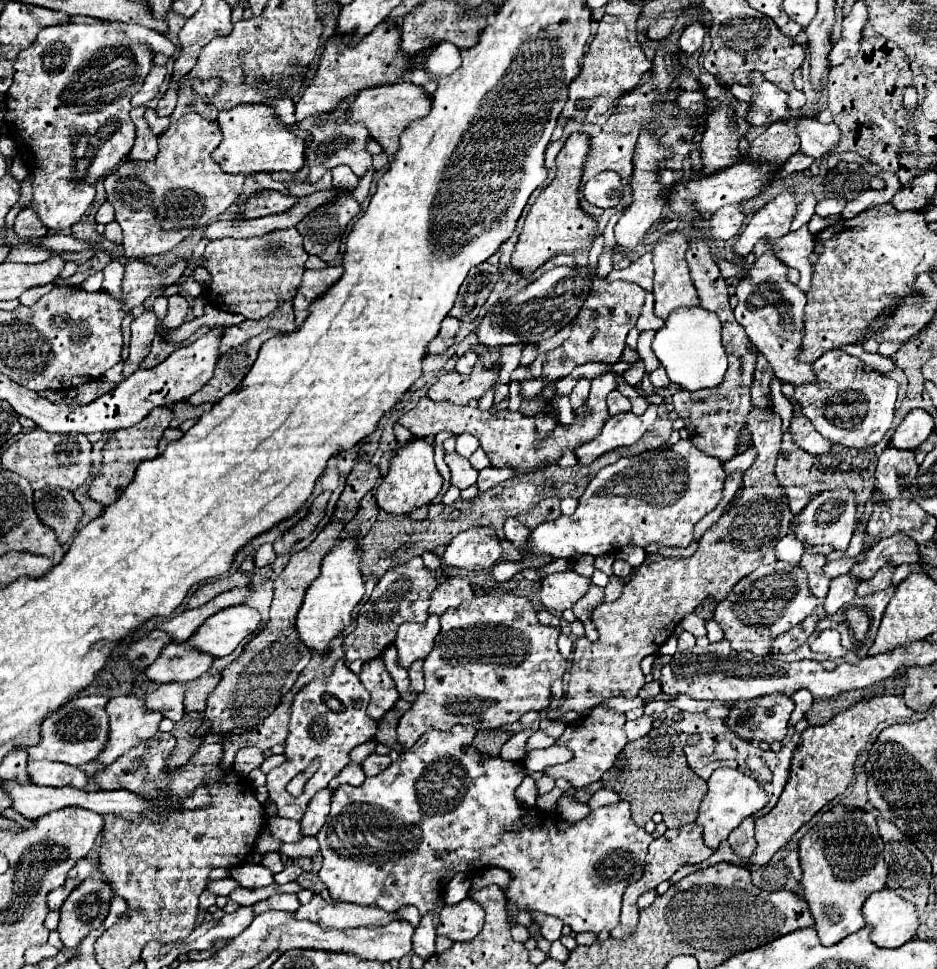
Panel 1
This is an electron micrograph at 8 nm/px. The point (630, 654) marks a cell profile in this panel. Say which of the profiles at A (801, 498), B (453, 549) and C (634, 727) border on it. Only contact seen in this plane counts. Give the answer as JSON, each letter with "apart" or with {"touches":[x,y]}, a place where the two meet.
{"A":{"touches":[788,502]},"B":"apart","C":"apart"}

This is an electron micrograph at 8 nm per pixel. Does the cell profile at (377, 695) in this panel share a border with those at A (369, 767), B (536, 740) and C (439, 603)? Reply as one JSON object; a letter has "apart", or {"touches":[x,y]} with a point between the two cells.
{"A":"apart","B":"apart","C":"apart"}

